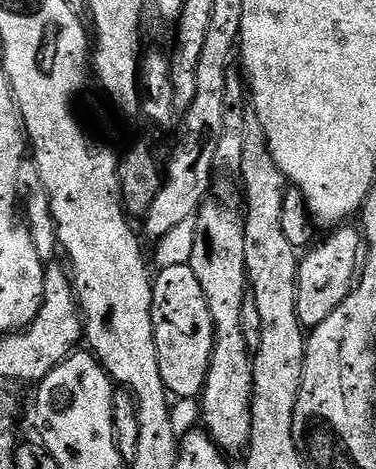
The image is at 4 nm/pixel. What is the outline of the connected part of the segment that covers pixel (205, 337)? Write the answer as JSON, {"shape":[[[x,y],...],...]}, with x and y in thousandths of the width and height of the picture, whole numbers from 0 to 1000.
{"shape":[[[503,561],[444,567],[420,582],[407,597],[407,710],[423,797],[441,836],[479,851],[524,849],[545,832],[577,727],[561,661],[540,610],[529,610],[529,593],[519,593],[519,576],[508,576]]]}

